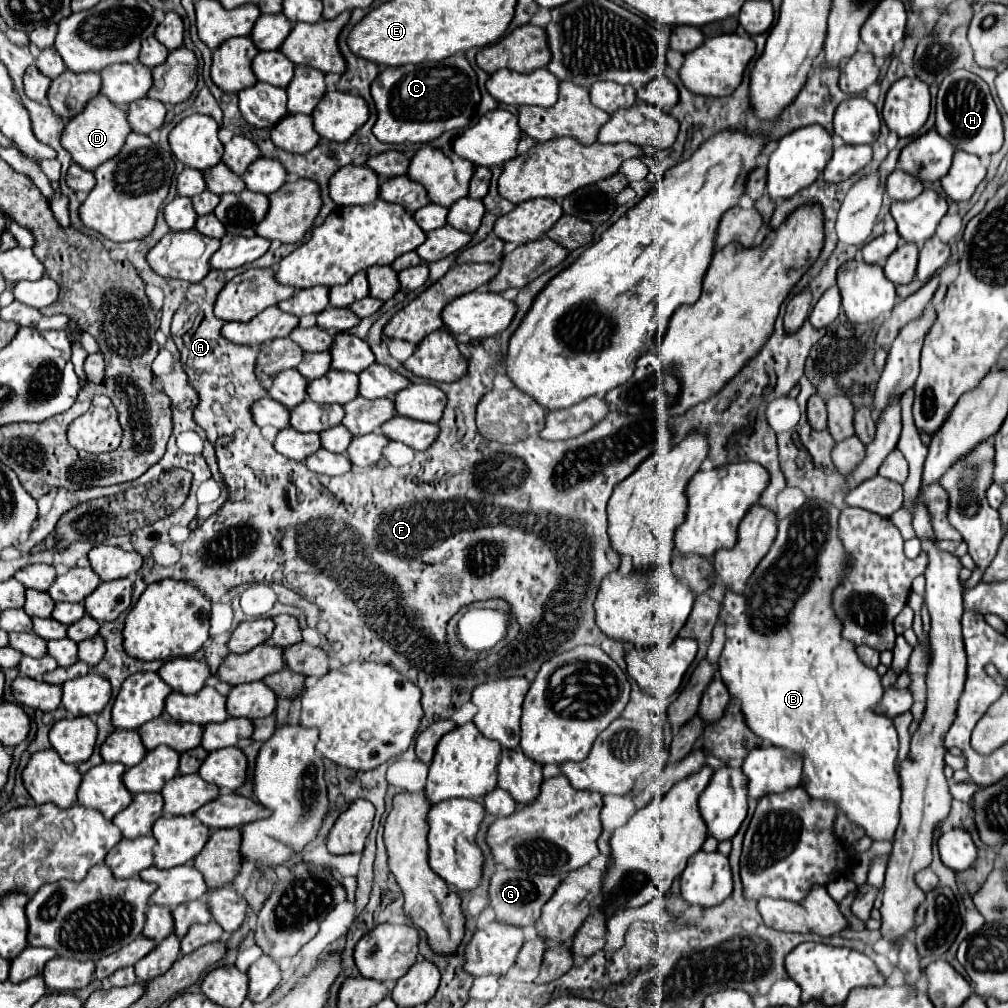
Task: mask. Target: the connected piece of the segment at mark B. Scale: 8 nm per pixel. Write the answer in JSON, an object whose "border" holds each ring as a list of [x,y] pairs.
{"border":[[[808,499],[798,511],[794,511],[790,517],[786,517],[780,525],[778,525],[778,537],[774,541],[774,545],[770,547],[768,555],[760,561],[760,565],[756,567],[754,575],[750,577],[746,591],[742,595],[736,593],[726,593],[722,607],[730,613],[730,621],[726,625],[726,645],[722,649],[720,655],[720,675],[724,685],[728,687],[730,695],[734,699],[740,701],[742,707],[742,715],[746,725],[766,743],[772,743],[774,747],[786,749],[794,755],[798,755],[802,759],[802,781],[800,787],[806,789],[806,793],[812,799],[824,799],[828,803],[834,803],[834,807],[838,809],[838,813],[844,813],[848,817],[848,821],[860,829],[864,829],[864,833],[874,839],[874,841],[894,841],[896,835],[896,827],[898,827],[898,805],[900,805],[900,777],[896,771],[896,759],[898,759],[898,733],[896,727],[892,723],[890,717],[886,715],[876,715],[872,709],[876,707],[876,703],[880,701],[884,687],[880,683],[880,675],[876,669],[866,667],[856,651],[854,651],[854,643],[848,643],[846,639],[842,639],[842,623],[838,623],[834,611],[830,609],[830,595],[834,591],[834,587],[840,583],[840,579],[844,577],[844,549],[842,543],[838,539],[838,515],[840,511],[836,507],[832,507],[828,501],[814,501]]]}

